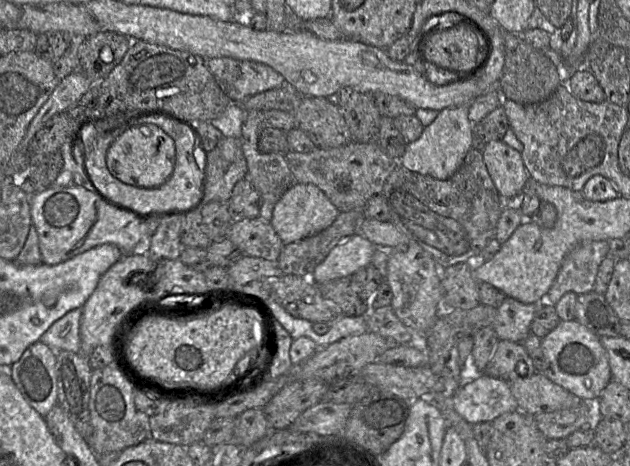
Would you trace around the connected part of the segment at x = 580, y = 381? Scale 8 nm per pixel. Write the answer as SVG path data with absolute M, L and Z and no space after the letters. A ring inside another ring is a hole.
M577 320L561 321L541 339L545 376L585 402L595 402L612 380L608 355L600 338Z

